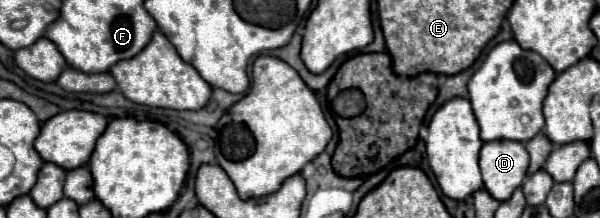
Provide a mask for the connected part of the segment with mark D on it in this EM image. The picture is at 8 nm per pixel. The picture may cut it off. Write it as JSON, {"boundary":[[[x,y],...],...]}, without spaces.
{"boundary":[[[490,141],[480,149],[480,171],[486,191],[508,201],[512,191],[522,185],[528,169],[528,151],[518,141]]]}

